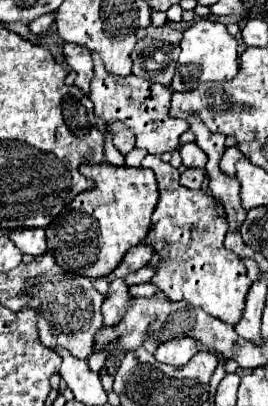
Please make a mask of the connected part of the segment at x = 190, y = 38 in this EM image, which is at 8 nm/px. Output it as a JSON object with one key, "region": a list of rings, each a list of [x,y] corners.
{"region":[[[198,17],[198,21],[194,21],[192,27],[184,31],[180,49],[182,51],[178,57],[176,75],[170,85],[174,91],[182,91],[182,93],[192,91],[200,83],[216,81],[216,79],[234,79],[238,73],[238,41],[232,35],[228,35],[226,25],[222,23]]]}

